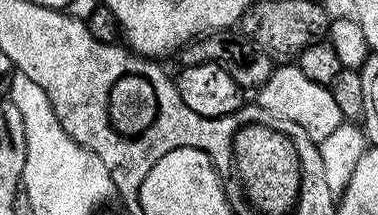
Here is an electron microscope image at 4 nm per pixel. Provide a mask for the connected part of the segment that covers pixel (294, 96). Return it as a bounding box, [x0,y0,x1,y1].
[257,63,344,144]

